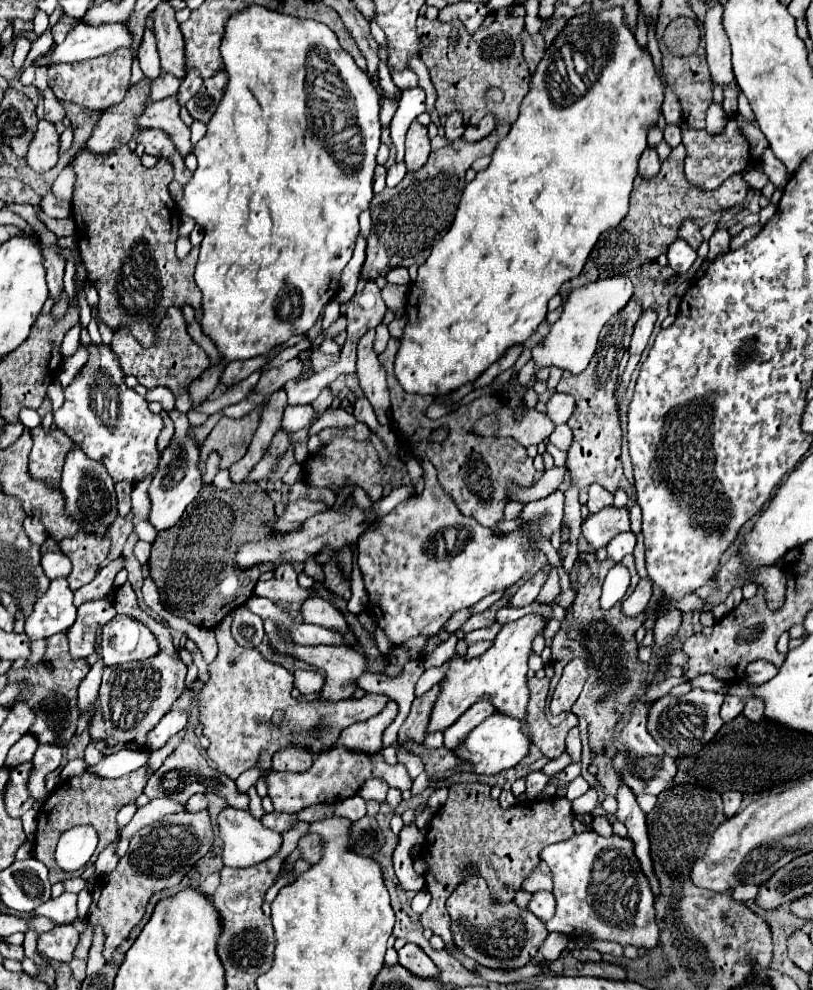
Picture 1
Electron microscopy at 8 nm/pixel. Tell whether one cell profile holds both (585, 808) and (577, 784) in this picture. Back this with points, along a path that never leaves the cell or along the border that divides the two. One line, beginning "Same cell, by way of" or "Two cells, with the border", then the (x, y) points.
Two cells, with the border (571, 802), (575, 801), (575, 799), (587, 793), (587, 791), (590, 788)

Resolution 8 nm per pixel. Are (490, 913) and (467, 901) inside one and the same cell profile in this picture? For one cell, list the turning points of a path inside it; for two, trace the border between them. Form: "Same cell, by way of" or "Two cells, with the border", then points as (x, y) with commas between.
Same cell, by way of (480, 909), (472, 907)

